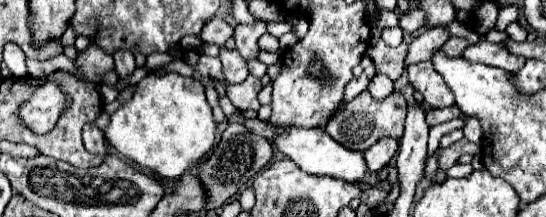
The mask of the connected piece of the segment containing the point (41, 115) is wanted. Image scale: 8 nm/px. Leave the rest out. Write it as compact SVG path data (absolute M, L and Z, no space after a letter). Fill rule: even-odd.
M46 84L32 96L30 102L22 106L20 116L36 134L44 134L52 130L64 108L66 96L60 92L58 84Z

